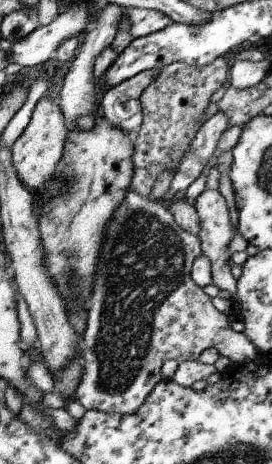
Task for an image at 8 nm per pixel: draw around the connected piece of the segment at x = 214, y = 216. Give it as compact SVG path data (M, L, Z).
M205 189L201 195L194 202L197 214L200 218L200 231L198 234L201 241L202 254L205 255L212 264L212 284L215 284L220 291L229 292L232 300L237 301L237 279L233 277L231 268L227 263L230 260L229 244L235 236L236 227L231 223L229 217L229 208L225 203L225 198L221 195L219 190L207 190Z

